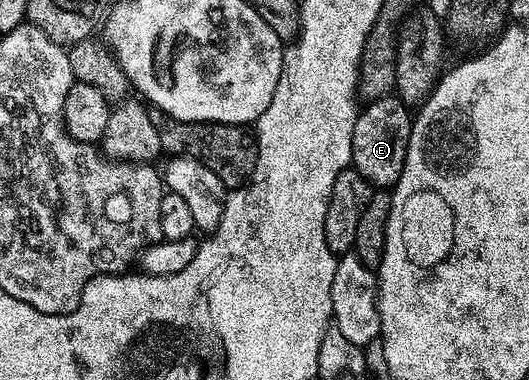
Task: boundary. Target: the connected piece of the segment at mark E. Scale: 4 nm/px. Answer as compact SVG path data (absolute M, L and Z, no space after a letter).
M381 98L361 107L352 132L352 166L360 171L374 188L393 188L404 172L404 160L408 152L411 107L401 98Z

